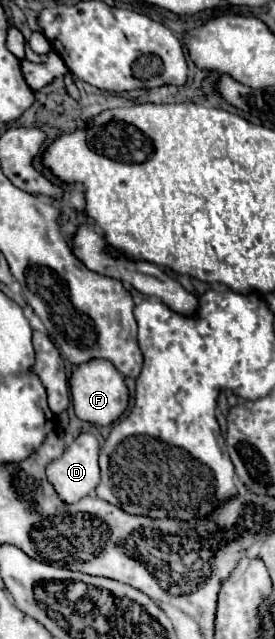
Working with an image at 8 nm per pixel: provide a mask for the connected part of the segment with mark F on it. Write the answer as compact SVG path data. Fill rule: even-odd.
M91 360L87 364L77 366L73 370L71 380L71 398L75 400L75 414L79 420L91 422L95 426L111 426L129 406L129 390L123 380L123 376L117 372L117 368L107 360Z

